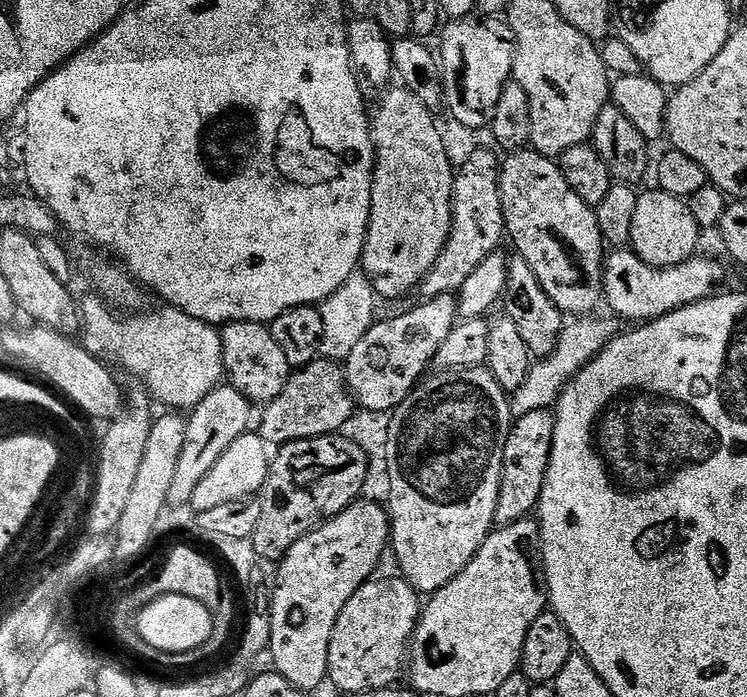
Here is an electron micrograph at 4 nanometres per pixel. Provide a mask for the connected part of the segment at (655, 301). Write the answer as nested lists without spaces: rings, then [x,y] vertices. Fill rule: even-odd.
[[[612,250],[605,255],[600,277],[602,300],[613,317],[621,321],[657,320],[679,308],[719,296],[729,287],[728,272],[716,260],[697,254],[678,266],[650,266],[631,250]],[[625,251],[625,252],[624,252]]]

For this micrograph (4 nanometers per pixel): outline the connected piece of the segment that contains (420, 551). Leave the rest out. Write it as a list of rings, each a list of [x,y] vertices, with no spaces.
[[[487,367],[457,368],[456,370],[460,376],[448,376],[448,380],[452,380],[452,384],[460,384],[460,388],[448,388],[448,392],[468,392],[470,412],[488,412],[488,424],[484,424],[484,420],[480,420],[480,424],[472,424],[472,420],[467,420],[462,412],[452,412],[445,416],[434,415],[433,418],[424,420],[424,424],[420,424],[420,412],[428,413],[429,410],[435,412],[436,396],[443,391],[443,388],[440,388],[433,392],[432,388],[436,388],[436,384],[422,382],[416,384],[405,400],[390,412],[389,444],[386,446],[386,461],[389,462],[390,472],[390,496],[386,503],[386,511],[390,517],[390,552],[391,555],[392,552],[396,555],[396,564],[400,567],[399,575],[408,581],[411,588],[415,588],[421,594],[431,594],[442,590],[442,586],[446,586],[451,580],[458,578],[458,574],[462,574],[462,570],[471,562],[474,554],[478,554],[482,542],[486,542],[486,538],[492,533],[492,529],[497,523],[495,510],[498,506],[499,482],[502,481],[502,454],[504,453],[504,439],[508,437],[510,424],[492,424],[492,412],[510,412],[510,400],[500,389],[498,382],[495,381]]]

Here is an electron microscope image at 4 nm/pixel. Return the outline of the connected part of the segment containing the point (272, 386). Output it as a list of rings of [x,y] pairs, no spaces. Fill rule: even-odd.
[[[238,322],[223,325],[219,329],[222,342],[222,362],[227,383],[238,390],[253,405],[269,404],[286,386],[293,368],[286,362],[286,354],[282,354],[278,342],[274,342],[271,327],[254,322]]]

